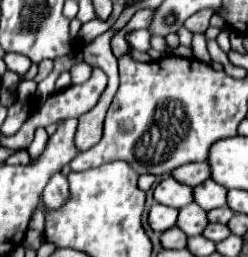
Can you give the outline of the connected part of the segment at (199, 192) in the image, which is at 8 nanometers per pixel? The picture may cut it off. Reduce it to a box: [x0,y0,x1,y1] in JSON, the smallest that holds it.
[193,179,227,211]

